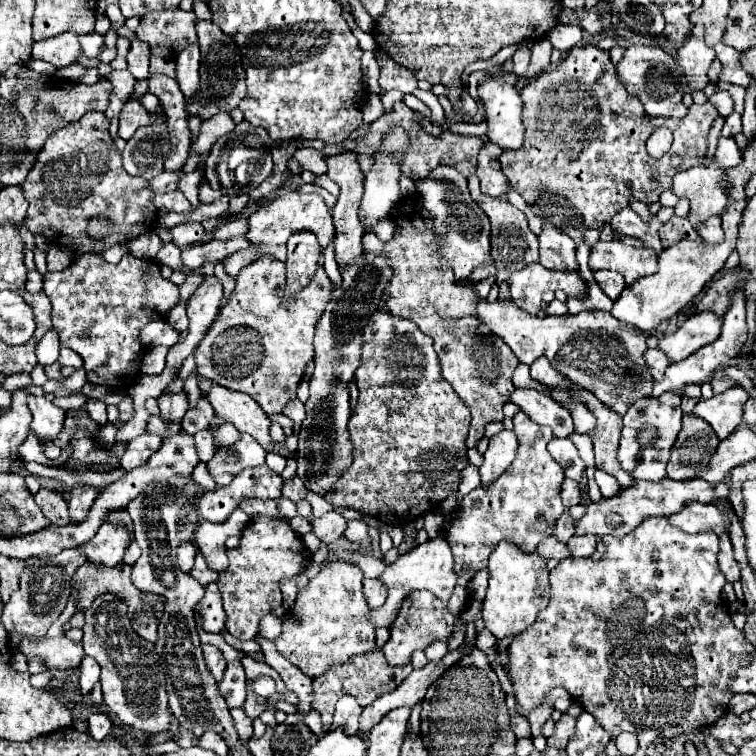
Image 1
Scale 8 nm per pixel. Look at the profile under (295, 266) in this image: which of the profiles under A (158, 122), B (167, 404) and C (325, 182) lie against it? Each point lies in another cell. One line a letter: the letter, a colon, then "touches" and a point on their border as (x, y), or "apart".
A: apart
B: apart
C: apart

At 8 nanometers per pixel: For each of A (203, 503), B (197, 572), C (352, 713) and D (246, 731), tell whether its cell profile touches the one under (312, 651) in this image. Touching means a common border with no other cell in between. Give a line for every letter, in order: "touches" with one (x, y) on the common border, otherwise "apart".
A: apart
B: apart
C: apart
D: apart

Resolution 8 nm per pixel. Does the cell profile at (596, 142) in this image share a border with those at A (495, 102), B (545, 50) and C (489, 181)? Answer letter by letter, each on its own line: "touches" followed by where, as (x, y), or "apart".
A: touches (522, 122)
B: touches (539, 73)
C: touches (502, 171)

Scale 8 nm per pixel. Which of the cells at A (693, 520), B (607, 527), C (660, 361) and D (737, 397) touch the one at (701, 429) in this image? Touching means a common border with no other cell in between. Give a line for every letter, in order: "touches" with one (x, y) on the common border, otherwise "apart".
A: apart
B: touches (682, 480)
C: apart
D: touches (708, 423)

